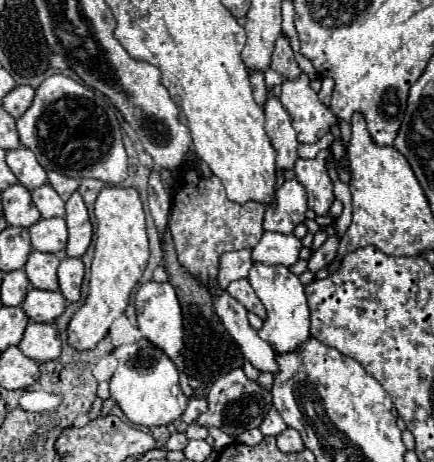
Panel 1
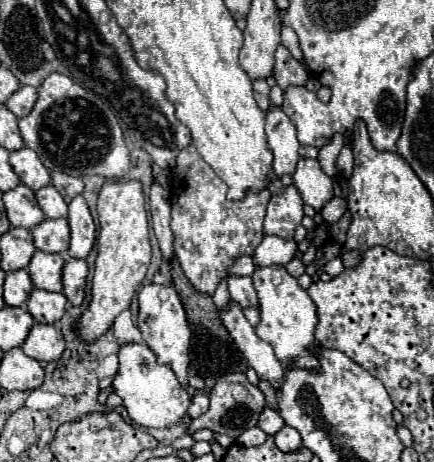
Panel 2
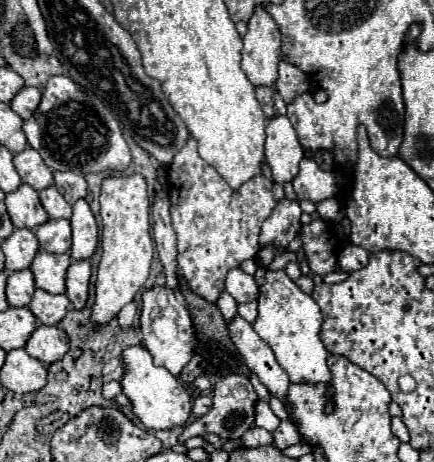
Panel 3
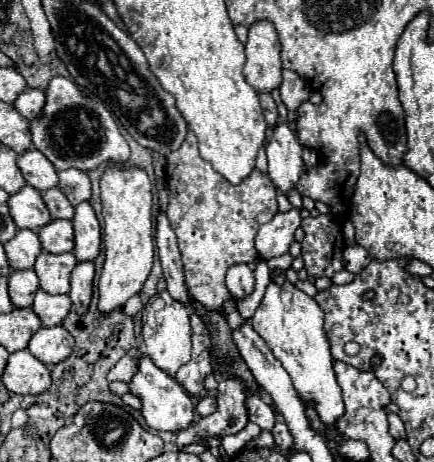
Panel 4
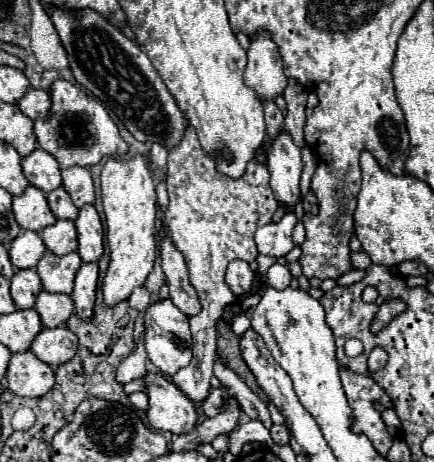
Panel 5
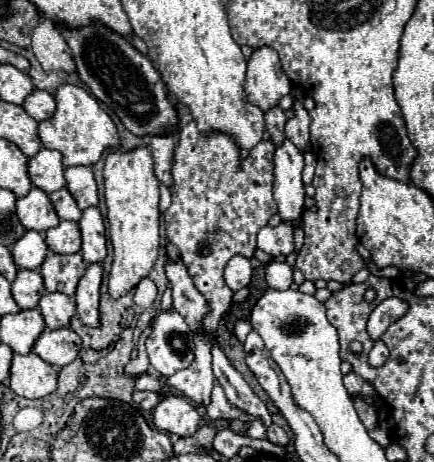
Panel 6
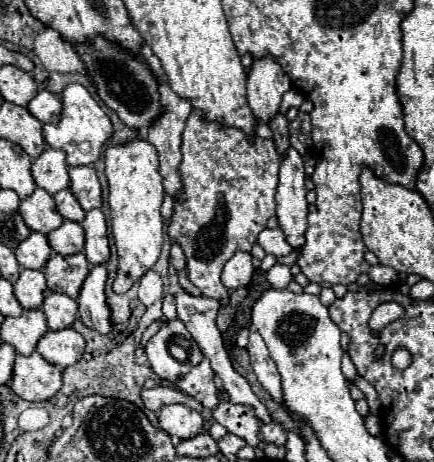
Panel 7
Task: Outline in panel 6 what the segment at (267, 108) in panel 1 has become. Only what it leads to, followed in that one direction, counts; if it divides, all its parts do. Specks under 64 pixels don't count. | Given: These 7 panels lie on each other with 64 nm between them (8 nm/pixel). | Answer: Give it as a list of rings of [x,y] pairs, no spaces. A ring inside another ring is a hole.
[[[286,138],[274,152],[274,200],[282,220],[298,222],[304,206],[302,152]]]

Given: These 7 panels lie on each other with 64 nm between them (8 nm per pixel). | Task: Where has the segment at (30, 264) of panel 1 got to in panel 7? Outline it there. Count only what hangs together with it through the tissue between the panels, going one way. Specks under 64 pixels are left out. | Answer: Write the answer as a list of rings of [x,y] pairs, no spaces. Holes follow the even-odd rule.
[[[82,252],[72,254],[72,256],[52,254],[42,272],[44,272],[48,288],[52,292],[64,292],[70,298],[76,298],[84,278],[90,272],[90,266]]]

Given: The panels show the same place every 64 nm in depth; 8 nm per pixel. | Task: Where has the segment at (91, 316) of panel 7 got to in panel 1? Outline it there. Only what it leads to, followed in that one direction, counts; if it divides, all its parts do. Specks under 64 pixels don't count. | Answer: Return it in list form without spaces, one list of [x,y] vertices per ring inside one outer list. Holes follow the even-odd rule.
[[[64,258],[58,266],[58,284],[60,292],[68,302],[80,300],[80,286],[84,278],[84,264],[80,258]]]

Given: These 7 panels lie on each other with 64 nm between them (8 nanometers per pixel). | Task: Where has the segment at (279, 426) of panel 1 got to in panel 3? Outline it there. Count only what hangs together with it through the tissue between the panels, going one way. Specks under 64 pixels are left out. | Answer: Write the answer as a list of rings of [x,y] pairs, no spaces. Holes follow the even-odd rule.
[[[258,400],[256,404],[256,426],[274,432],[280,426],[280,418],[270,410],[270,406],[264,400]]]

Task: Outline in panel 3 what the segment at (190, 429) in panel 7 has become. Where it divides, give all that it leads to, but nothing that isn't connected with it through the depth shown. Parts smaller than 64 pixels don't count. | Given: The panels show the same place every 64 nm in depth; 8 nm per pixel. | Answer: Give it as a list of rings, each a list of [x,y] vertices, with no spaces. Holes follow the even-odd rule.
[[[138,344],[130,346],[122,352],[122,366],[124,366],[124,376],[120,382],[122,394],[128,396],[132,404],[132,412],[138,416],[138,420],[152,430],[170,430],[174,426],[184,426],[186,420],[190,418],[190,408],[192,400],[188,390],[174,378],[166,368],[160,368],[152,362],[150,352]]]

